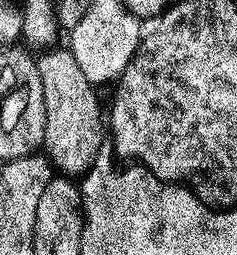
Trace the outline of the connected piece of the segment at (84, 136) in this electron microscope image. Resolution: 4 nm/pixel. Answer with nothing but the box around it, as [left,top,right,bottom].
[37,47,104,179]

